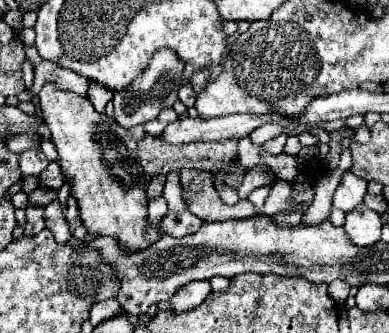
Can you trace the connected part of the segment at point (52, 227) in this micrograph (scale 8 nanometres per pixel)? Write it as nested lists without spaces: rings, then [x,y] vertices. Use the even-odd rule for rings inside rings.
[[[54,200],[52,204],[48,204],[44,208],[44,220],[46,220],[46,228],[54,234],[54,238],[60,244],[66,244],[72,238],[72,232],[68,230],[68,222],[64,218],[64,212],[62,212],[58,200]]]

